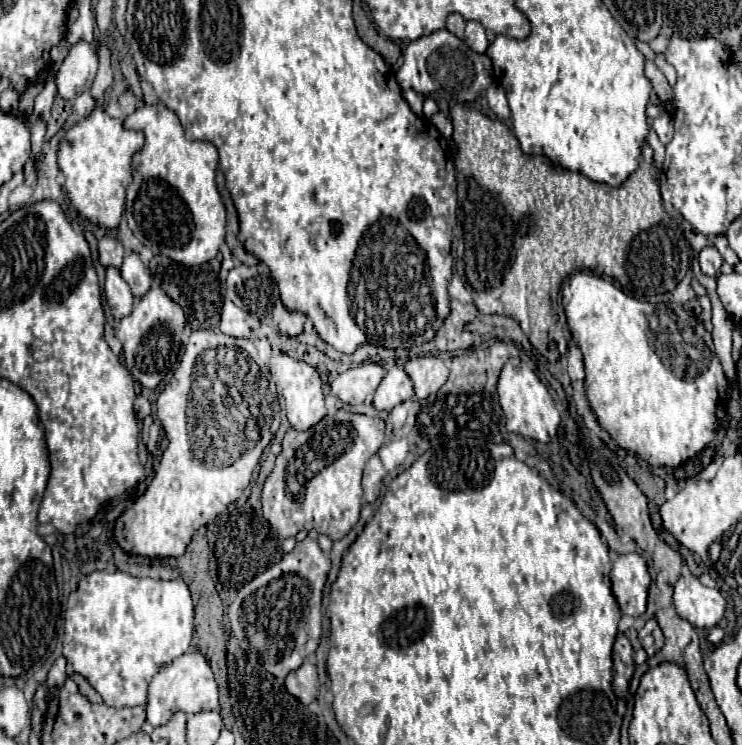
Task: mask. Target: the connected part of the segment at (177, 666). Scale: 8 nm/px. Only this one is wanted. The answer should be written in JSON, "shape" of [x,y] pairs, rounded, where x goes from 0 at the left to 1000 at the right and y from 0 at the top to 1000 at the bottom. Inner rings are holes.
{"shape":[[[256,872],[248,881],[237,883],[229,894],[221,894],[213,907],[202,915],[199,923],[199,945],[197,945],[197,966],[210,977],[224,972],[235,956],[251,956],[251,958],[267,958],[275,953],[294,953],[294,921],[288,913],[288,905],[283,899],[280,886],[264,875]]]}

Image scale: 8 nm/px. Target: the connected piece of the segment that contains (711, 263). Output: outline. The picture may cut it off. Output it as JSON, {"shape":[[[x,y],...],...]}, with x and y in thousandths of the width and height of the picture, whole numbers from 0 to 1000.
{"shape":[[[951,330],[941,341],[941,352],[943,352],[946,368],[965,373],[970,365],[970,357],[973,357],[973,344],[970,344],[970,338],[965,338],[965,333]]]}

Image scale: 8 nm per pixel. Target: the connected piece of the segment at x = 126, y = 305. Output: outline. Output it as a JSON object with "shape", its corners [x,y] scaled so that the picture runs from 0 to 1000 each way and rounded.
{"shape":[[[146,360],[143,362],[143,379],[140,379],[140,397],[148,413],[148,421],[154,424],[154,430],[164,430],[167,424],[173,424],[173,419],[178,419],[178,408],[181,408],[181,397],[173,387],[173,381],[164,376],[162,362],[156,360]]]}

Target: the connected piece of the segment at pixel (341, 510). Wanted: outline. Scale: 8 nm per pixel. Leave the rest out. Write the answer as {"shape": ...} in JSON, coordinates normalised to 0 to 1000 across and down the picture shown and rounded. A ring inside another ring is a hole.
{"shape":[[[456,550],[453,558],[439,558],[431,569],[415,580],[399,580],[391,574],[380,591],[380,607],[372,615],[372,628],[358,642],[353,658],[353,693],[375,714],[375,719],[394,722],[402,711],[426,711],[445,725],[464,722],[482,701],[488,679],[488,628],[499,612],[504,612],[518,593],[518,564],[491,556],[474,556]]]}

